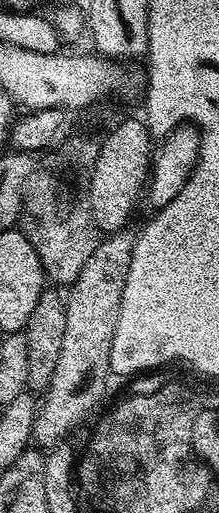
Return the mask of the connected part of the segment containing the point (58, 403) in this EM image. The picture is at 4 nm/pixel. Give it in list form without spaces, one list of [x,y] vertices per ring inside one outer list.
[[[125,227],[118,233],[109,233],[97,243],[88,265],[66,293],[66,335],[62,335],[62,352],[58,367],[43,394],[36,410],[32,441],[45,450],[52,451],[83,423],[88,412],[99,403],[107,391],[110,378],[110,347],[118,327],[122,307],[122,291],[130,271],[130,259],[136,246],[137,234]]]

